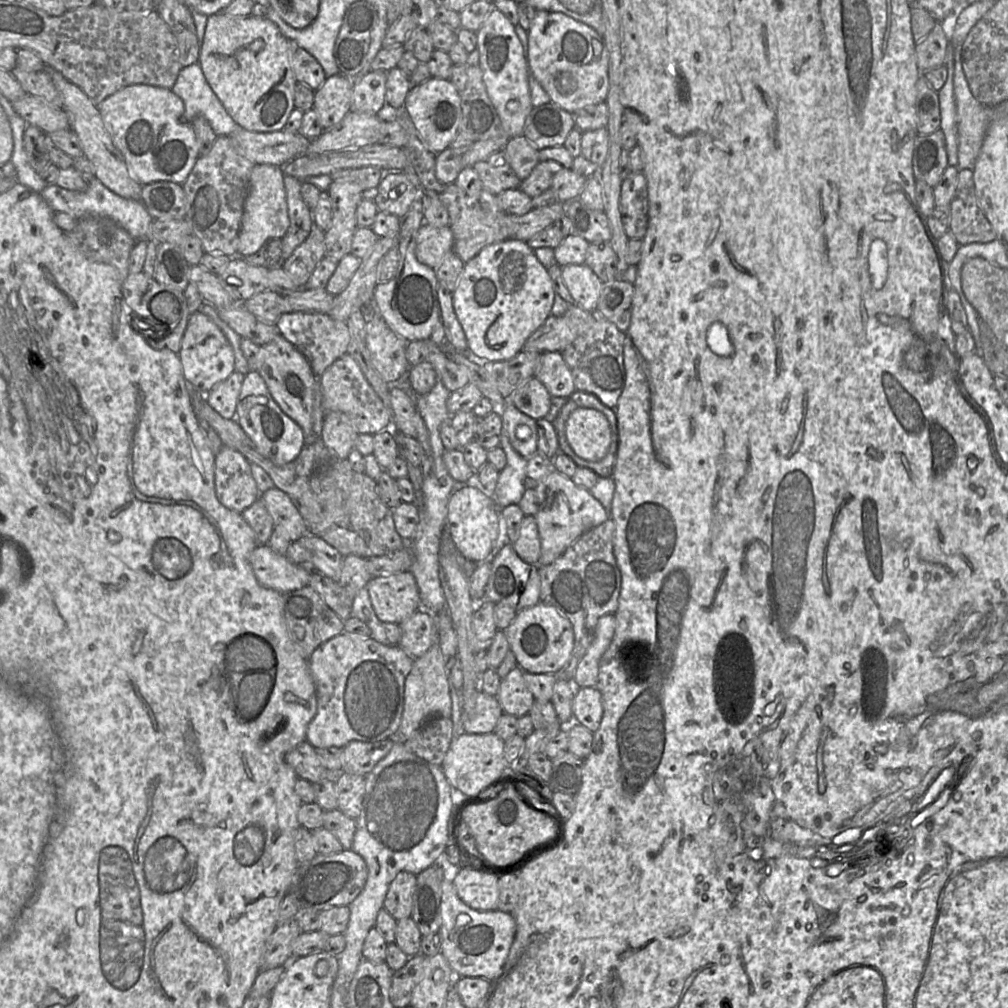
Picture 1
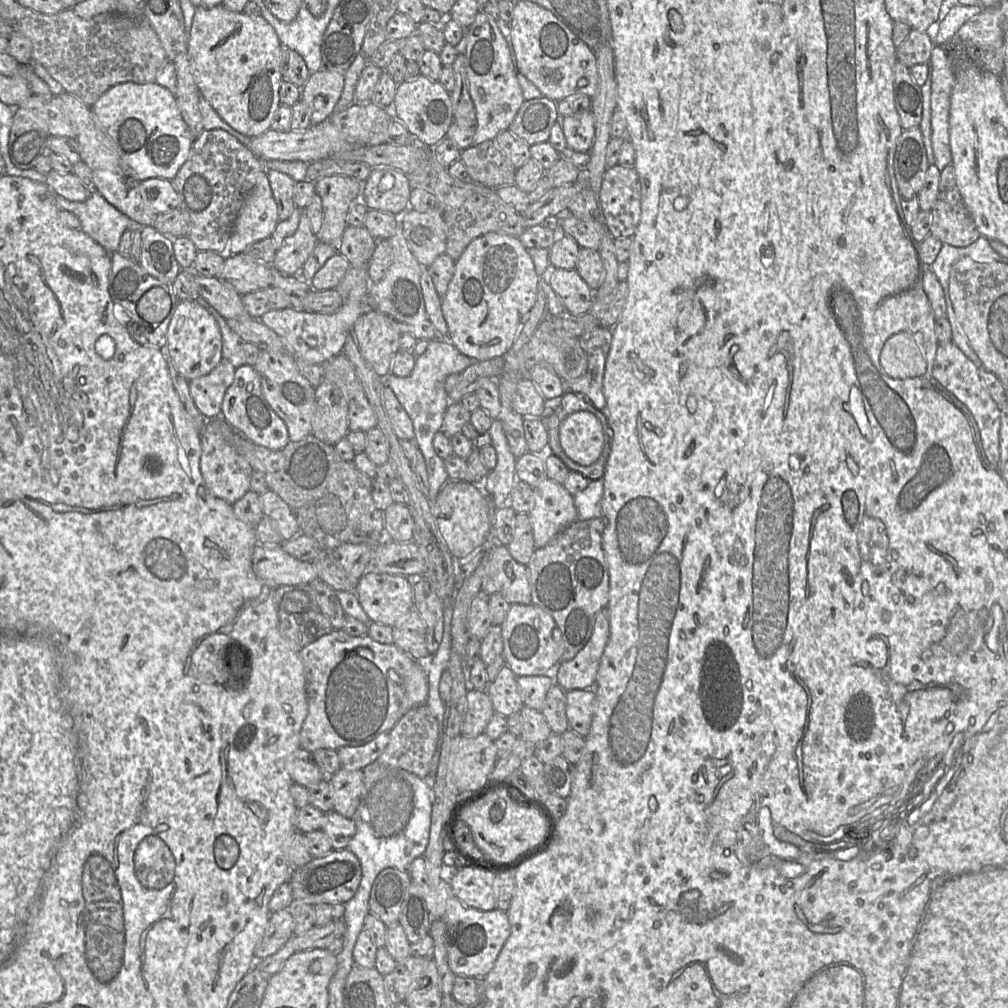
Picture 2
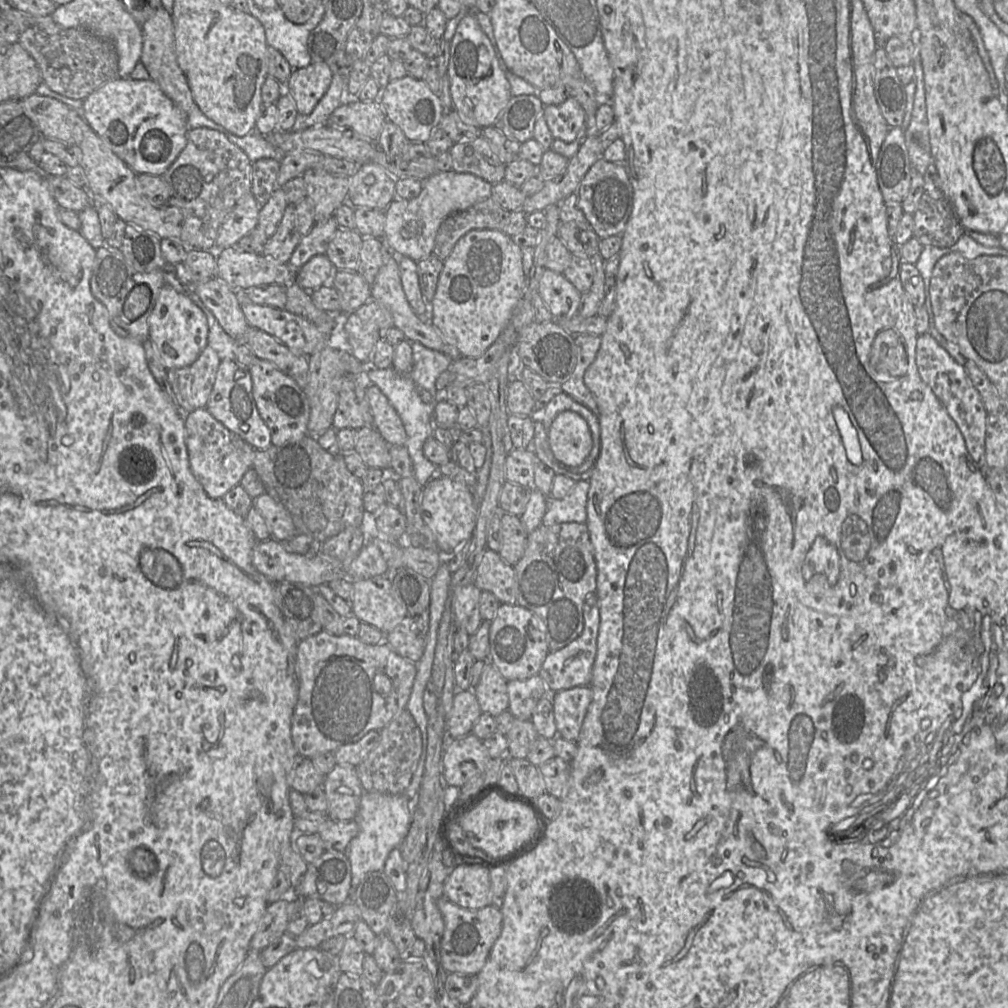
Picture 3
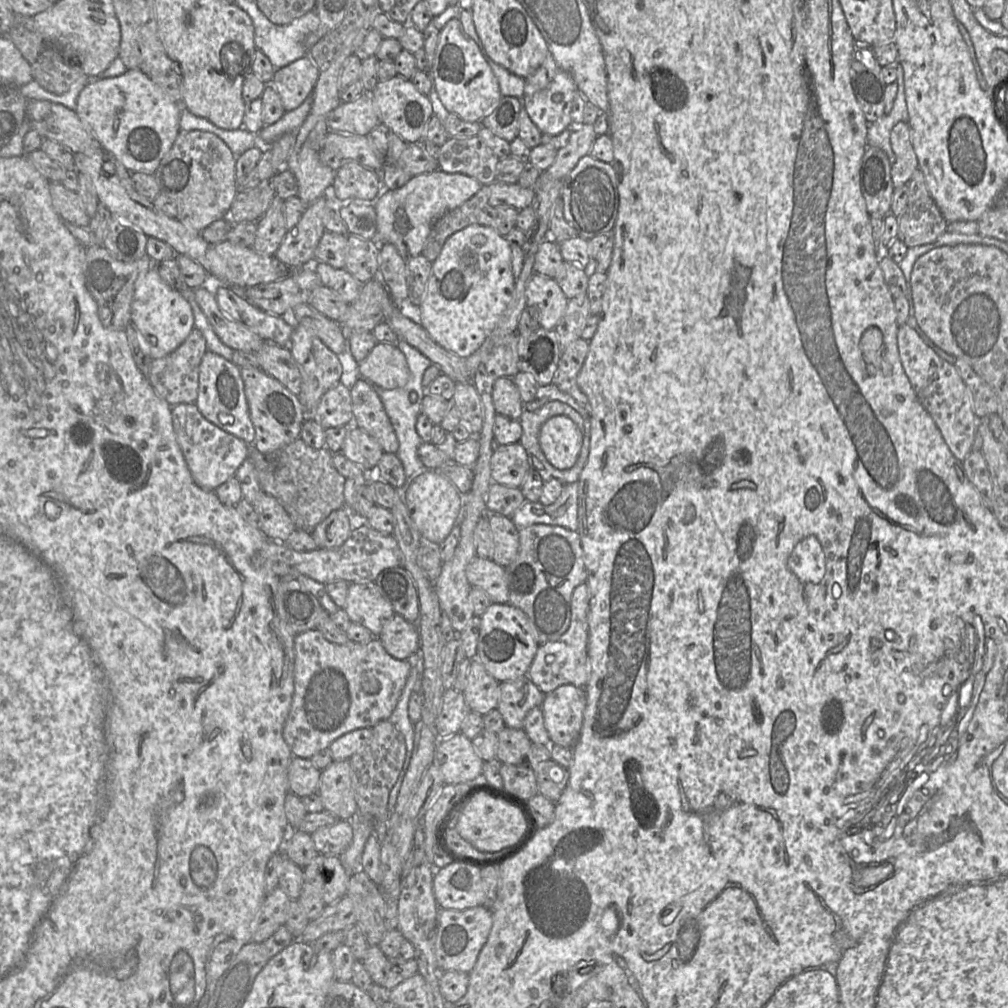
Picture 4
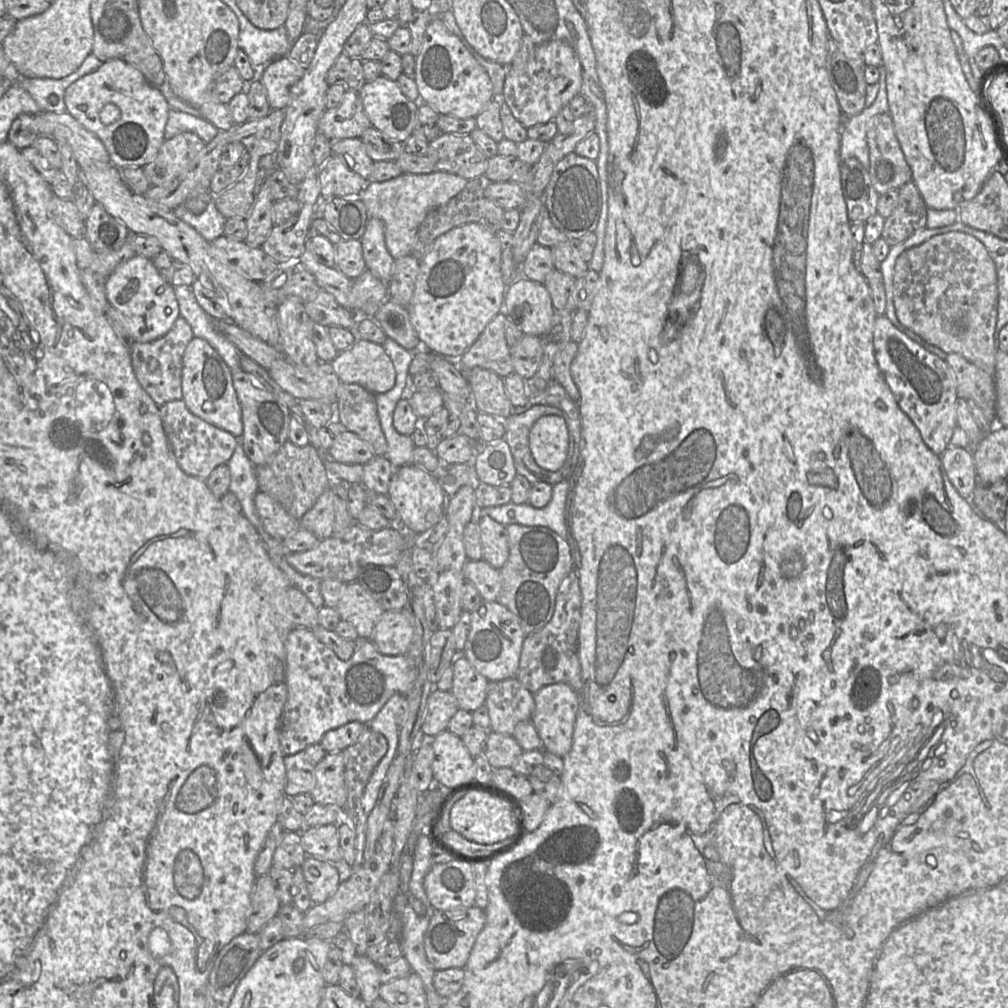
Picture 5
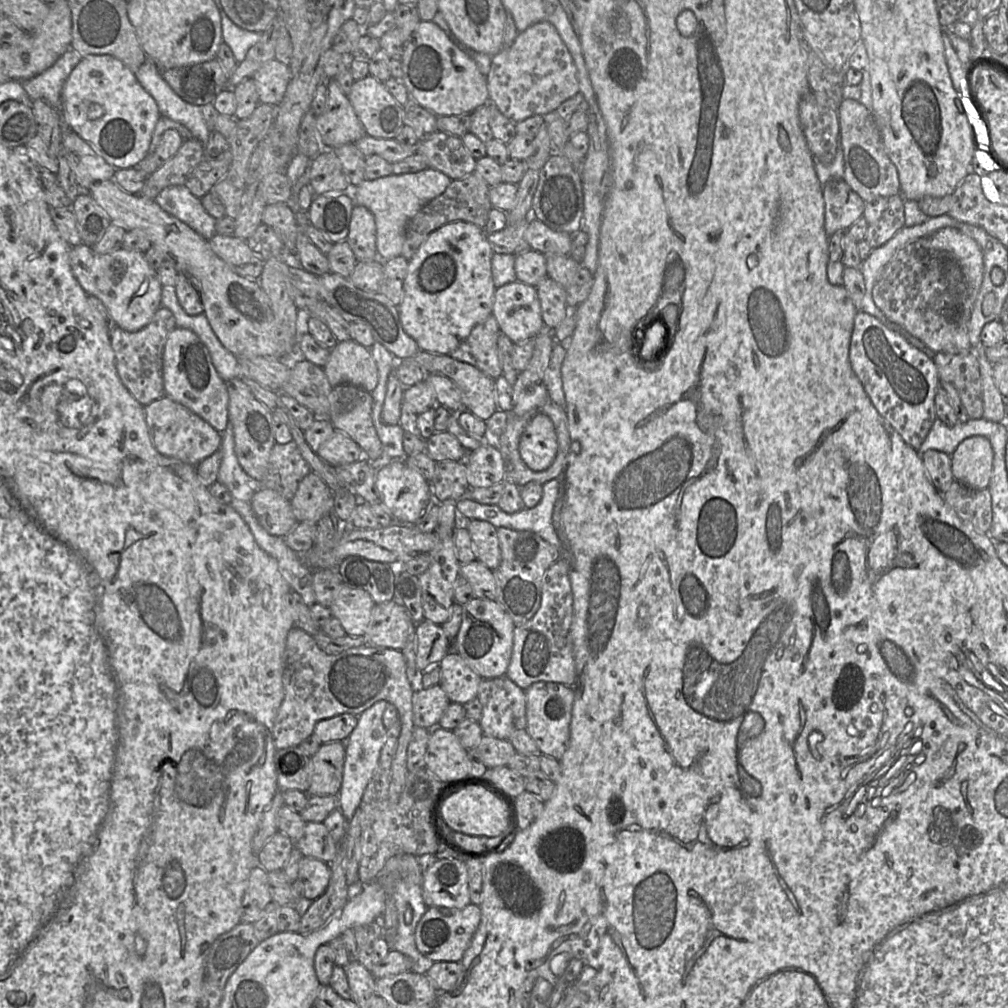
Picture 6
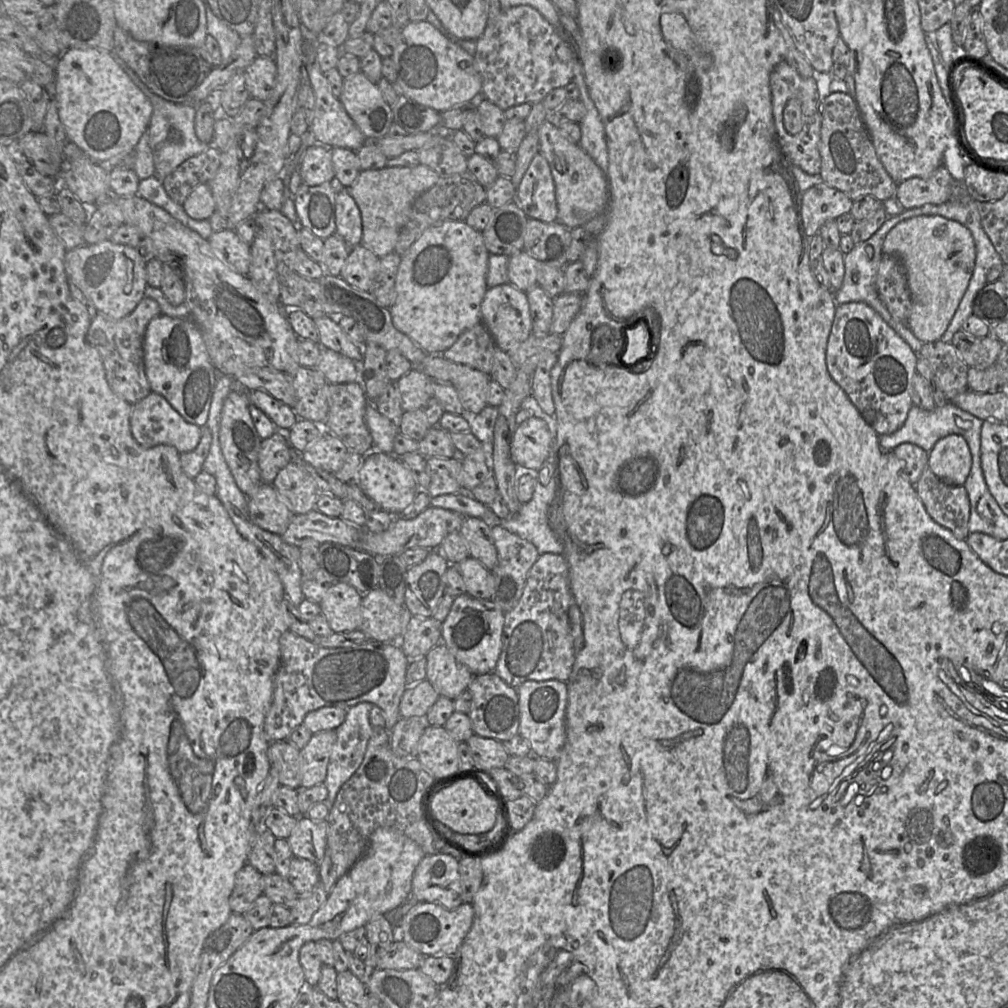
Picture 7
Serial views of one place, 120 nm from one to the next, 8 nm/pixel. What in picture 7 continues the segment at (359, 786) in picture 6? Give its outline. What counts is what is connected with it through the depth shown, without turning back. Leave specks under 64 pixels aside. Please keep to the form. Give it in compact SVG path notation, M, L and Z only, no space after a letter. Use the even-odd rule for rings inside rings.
M362 702L347 709L344 722L335 730L336 742L327 767L327 775L324 785L328 791L327 803L333 804L336 795L342 785L355 773L363 761L368 740L372 734L373 727L369 721L369 713L374 705Z

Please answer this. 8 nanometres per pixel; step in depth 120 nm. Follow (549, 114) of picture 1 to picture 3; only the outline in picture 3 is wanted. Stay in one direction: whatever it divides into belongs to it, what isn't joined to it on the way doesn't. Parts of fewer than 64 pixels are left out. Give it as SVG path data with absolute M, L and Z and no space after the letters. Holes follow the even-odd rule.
M537 95L512 96L494 127L521 144L533 139L534 126L543 109L544 104Z

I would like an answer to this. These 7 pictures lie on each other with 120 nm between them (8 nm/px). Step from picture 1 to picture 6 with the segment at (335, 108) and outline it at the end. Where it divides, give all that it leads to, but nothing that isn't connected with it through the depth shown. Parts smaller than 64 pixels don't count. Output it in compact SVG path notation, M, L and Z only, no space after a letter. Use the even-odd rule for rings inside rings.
M275 59L265 62L252 76L260 103L278 106L285 95L292 73L288 65Z

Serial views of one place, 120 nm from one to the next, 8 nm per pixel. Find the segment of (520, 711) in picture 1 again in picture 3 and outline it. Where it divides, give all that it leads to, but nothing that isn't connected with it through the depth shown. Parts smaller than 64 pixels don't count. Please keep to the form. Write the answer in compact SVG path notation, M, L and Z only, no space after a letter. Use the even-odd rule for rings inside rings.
M486 661L479 683L472 688L482 712L494 717L508 711L508 681L490 661Z

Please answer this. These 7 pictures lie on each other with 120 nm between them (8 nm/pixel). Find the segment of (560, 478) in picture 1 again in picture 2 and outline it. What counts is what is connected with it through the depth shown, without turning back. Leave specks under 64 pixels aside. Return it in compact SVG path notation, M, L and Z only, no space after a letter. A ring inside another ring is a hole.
M548 478L534 486L534 505L528 514L535 547L547 545L559 532L578 520L574 497Z

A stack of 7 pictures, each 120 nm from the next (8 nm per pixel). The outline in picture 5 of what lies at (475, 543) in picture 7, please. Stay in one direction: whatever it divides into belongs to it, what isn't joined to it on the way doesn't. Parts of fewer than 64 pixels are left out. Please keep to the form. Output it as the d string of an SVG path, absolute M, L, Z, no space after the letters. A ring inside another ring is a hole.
M478 511L475 520L479 524L483 560L499 570L508 560L509 544L506 527Z

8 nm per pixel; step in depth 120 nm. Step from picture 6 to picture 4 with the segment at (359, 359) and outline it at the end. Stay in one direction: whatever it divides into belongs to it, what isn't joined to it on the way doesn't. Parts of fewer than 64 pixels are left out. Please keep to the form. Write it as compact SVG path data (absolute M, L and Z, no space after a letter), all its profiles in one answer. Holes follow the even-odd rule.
M377 343L358 369L360 378L387 390L404 387L410 377L406 357L395 344Z

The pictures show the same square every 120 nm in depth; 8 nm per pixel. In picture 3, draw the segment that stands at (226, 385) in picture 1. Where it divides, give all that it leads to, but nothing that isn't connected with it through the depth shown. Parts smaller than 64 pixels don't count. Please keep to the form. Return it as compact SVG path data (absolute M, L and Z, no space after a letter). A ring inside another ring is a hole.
M207 345L190 366L168 370L168 381L184 413L206 408L220 363L216 351Z

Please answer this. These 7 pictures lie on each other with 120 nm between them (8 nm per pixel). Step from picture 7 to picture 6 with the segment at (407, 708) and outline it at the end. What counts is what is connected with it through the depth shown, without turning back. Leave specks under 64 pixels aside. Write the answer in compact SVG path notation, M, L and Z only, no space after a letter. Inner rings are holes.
M439 685L415 690L412 697L414 726L428 730L437 727L449 704L448 696Z

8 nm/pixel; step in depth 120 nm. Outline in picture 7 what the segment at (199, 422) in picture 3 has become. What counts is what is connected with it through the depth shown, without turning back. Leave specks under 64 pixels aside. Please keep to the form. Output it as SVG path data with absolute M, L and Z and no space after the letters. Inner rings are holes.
M153 391L132 405L130 430L133 438L146 448L165 444L173 446L179 453L193 451L201 439L200 427L184 420L163 396Z

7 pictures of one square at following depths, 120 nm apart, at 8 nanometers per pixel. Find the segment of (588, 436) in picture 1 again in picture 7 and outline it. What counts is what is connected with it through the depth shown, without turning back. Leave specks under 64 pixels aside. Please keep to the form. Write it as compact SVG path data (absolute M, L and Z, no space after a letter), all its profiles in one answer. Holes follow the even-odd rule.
M531 417L517 425L509 446L516 465L539 470L553 451L553 438L544 420Z

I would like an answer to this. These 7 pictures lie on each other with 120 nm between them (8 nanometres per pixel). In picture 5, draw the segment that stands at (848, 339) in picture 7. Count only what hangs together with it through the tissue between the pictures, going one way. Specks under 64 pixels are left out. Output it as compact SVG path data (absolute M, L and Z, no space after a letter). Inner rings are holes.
M884 315L875 319L873 345L877 365L898 406L917 427L927 447L940 456L951 447L950 441L957 427L959 397L948 364L911 340Z

